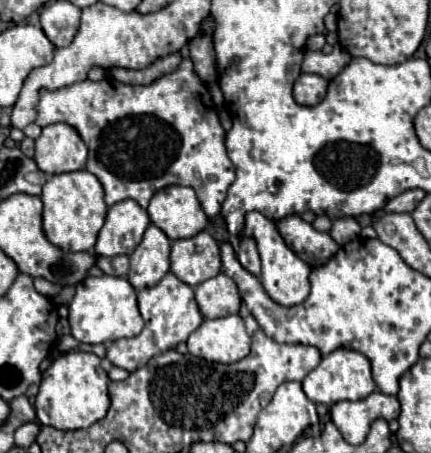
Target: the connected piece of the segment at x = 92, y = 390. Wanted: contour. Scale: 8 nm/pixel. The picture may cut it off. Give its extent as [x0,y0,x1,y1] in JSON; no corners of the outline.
[35,351,109,429]

